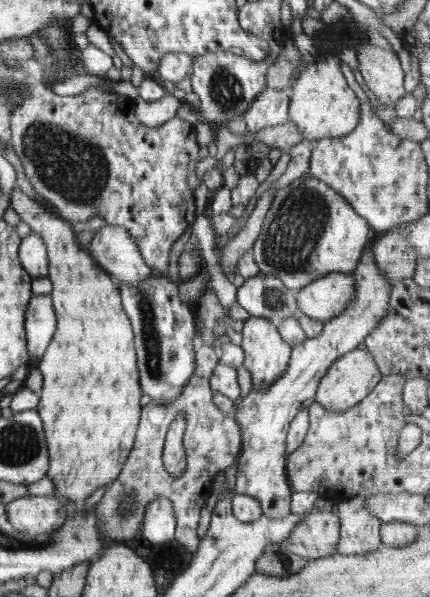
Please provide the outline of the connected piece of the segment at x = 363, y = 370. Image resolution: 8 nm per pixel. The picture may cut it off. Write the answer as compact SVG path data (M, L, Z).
M366 349L350 350L330 365L318 383L318 390L313 401L330 411L347 411L351 406L366 398L382 377L383 374L378 369L374 357Z

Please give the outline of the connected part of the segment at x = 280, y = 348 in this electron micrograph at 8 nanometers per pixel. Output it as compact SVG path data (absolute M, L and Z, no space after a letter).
M250 316L244 321L241 331L244 360L243 365L252 375L252 386L256 390L267 390L280 376L286 372L286 366L290 362L291 346L284 342L280 336L276 321L267 318Z

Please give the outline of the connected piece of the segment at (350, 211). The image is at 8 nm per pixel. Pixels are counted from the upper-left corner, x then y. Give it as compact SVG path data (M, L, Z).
M305 174L276 191L260 234L250 251L259 266L260 274L274 276L280 279L286 288L297 292L326 274L352 273L372 234L366 218L362 218L337 190L311 174Z

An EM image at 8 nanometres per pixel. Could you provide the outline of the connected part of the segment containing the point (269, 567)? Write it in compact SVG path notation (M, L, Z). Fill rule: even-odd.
M271 543L258 558L255 572L287 577L302 570L309 562L308 559L289 552L282 544Z

